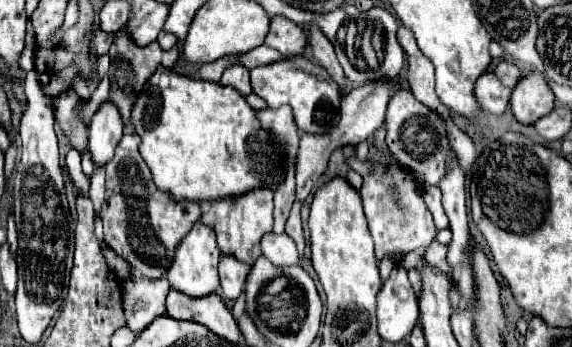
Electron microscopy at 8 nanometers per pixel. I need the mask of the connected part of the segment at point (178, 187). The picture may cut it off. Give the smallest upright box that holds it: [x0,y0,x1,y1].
[132,68,284,202]

